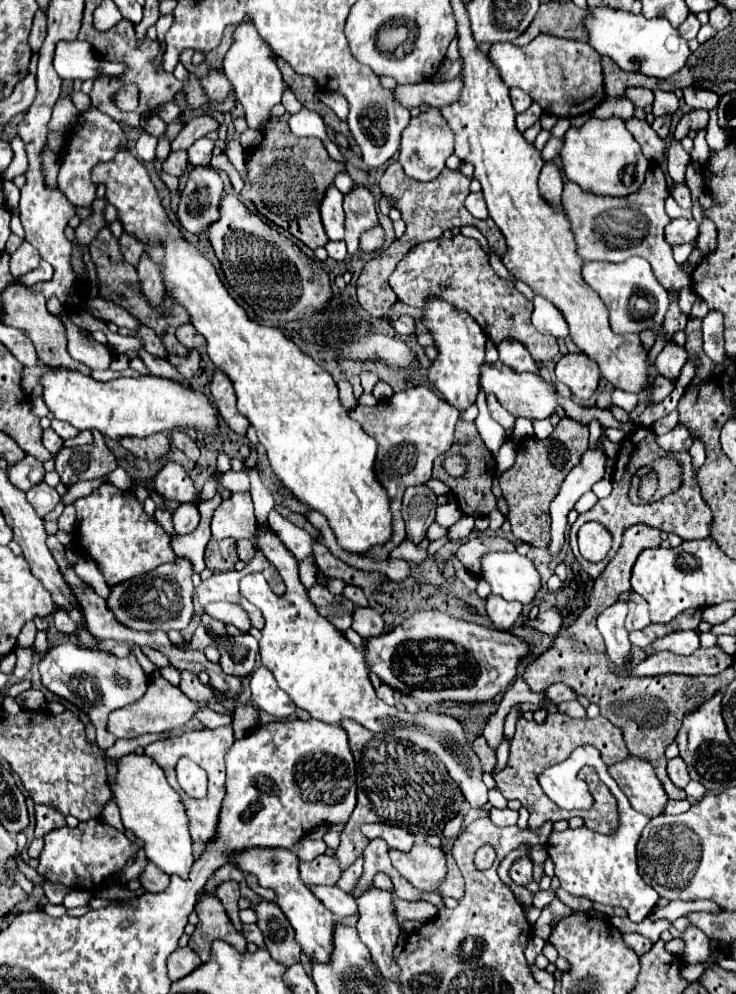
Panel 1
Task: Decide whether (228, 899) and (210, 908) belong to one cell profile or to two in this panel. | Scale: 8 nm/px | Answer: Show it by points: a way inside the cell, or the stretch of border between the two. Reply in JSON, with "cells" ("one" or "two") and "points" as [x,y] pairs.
{"cells":"two","points":[[214,895],[218,898],[218,901],[221,901],[233,926],[242,933]]}

